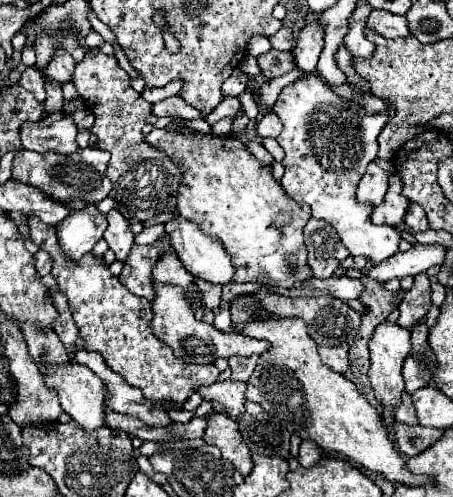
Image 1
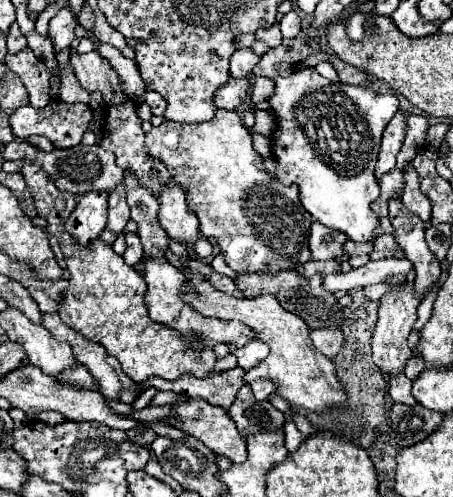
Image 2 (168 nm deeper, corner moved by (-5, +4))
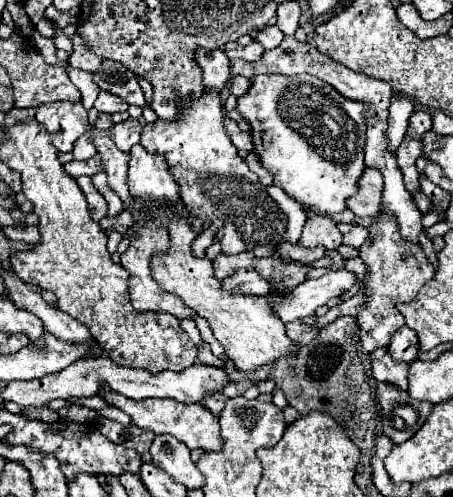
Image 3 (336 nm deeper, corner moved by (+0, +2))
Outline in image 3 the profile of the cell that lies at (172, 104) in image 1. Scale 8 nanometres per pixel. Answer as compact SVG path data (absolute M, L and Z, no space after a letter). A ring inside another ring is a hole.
M103 59L99 71L93 73L93 81L99 85L99 89L121 97L129 105L145 105L145 97L137 83L137 77L117 61Z

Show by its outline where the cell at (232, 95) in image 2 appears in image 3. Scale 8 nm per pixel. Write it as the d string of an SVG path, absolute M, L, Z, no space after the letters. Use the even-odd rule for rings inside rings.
M199 49L195 51L195 61L203 71L203 85L221 91L231 79L229 59L221 49Z

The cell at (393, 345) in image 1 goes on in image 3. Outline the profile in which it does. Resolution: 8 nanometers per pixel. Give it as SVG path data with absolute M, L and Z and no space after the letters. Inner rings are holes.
M381 209L377 221L369 227L367 241L359 247L359 257L367 265L369 275L361 281L361 289L365 291L365 305L357 313L359 339L365 353L371 353L375 347L387 347L391 341L391 333L403 327L403 315L397 311L397 301L411 301L417 291L433 279L435 267L429 263L419 243L409 243L399 235L397 219L391 211Z

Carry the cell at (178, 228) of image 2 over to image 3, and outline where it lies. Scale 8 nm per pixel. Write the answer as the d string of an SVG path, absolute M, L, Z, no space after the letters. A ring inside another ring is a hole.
M143 145L131 149L131 161L127 171L129 193L143 201L179 201L179 185L171 179L167 163L161 155L145 151Z

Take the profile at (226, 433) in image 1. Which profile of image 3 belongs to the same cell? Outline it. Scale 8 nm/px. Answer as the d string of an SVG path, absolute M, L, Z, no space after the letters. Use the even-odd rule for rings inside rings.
M103 387L99 391L99 395L111 405L117 407L121 411L125 411L131 417L131 423L143 429L153 431L155 435L173 435L177 437L181 443L185 443L189 449L217 449L221 447L223 439L219 435L219 421L217 417L213 417L205 407L197 405L185 405L179 403L175 399L141 399L141 401L133 401L127 399L115 391L109 391L109 387Z

